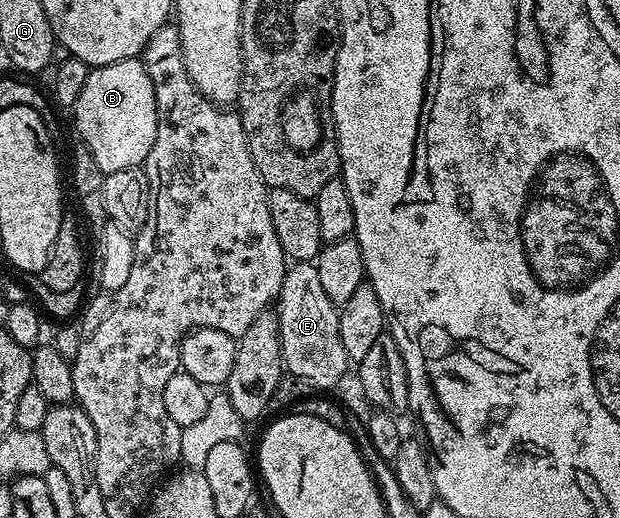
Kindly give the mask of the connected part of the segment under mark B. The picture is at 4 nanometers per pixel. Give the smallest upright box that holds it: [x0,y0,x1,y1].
[73,59,157,174]

